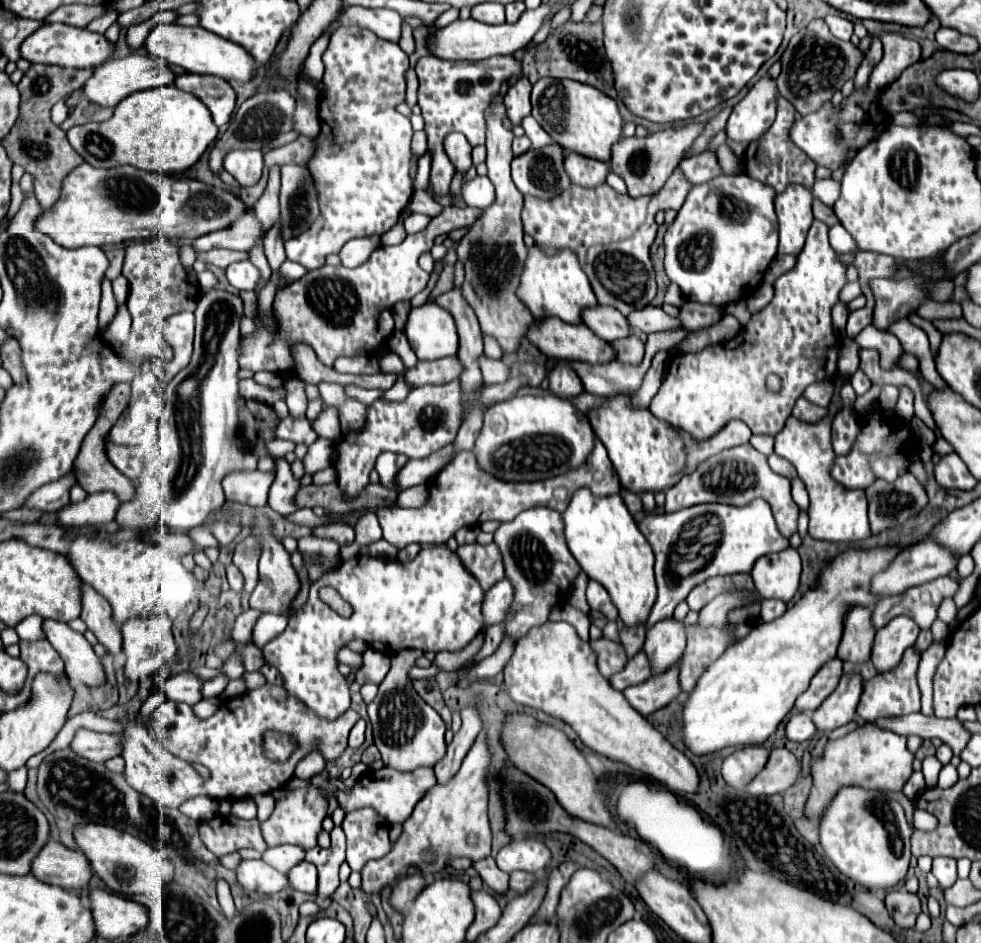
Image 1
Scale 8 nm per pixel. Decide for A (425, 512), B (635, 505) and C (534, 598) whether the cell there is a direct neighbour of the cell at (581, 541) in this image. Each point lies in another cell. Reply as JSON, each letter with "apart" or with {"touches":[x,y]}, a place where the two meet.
{"A":{"touches":[592,492]},"B":{"touches":[625,505]},"C":{"touches":[567,544]}}

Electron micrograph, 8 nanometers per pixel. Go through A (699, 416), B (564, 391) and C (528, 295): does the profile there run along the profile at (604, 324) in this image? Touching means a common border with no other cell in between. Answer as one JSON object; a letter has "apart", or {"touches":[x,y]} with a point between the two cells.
{"A":"apart","B":"apart","C":{"touches":[584,310]}}

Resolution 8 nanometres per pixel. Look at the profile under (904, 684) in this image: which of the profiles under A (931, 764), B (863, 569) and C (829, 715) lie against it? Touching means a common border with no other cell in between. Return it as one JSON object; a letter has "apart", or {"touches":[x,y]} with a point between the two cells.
{"A":"apart","B":"apart","C":{"touches":[860,697]}}

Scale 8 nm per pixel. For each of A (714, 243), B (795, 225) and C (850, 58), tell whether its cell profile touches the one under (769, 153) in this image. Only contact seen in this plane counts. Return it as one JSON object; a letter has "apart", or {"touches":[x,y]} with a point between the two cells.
{"A":{"touches":[760,181]},"B":{"touches":[795,183]},"C":{"touches":[788,100]}}

